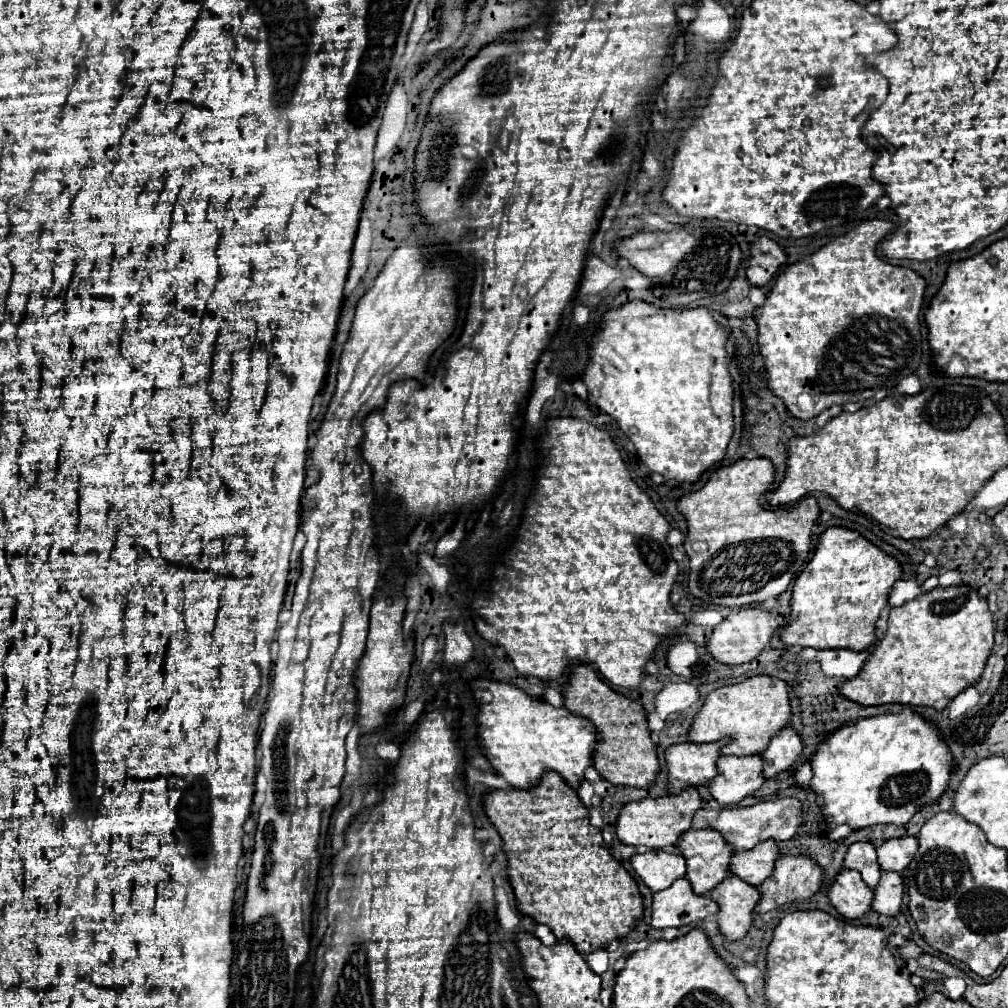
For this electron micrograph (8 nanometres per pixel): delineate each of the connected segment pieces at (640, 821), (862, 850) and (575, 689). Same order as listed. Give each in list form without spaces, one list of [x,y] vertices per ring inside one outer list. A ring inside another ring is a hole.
[[[689,786],[677,796],[661,796],[661,798],[643,798],[637,802],[629,802],[623,806],[617,818],[617,838],[621,844],[629,846],[645,846],[645,848],[665,848],[679,840],[679,836],[691,828],[693,814],[701,808],[701,798],[697,788]]]
[[[855,842],[849,846],[845,860],[843,860],[845,868],[857,870],[863,878],[863,882],[869,888],[875,888],[875,882],[879,882],[881,870],[877,864],[877,856],[875,856],[875,846],[869,842]]]
[[[577,664],[571,668],[569,682],[565,686],[563,702],[573,714],[579,714],[593,722],[597,730],[597,742],[593,752],[593,766],[603,780],[611,784],[649,788],[659,774],[659,760],[655,754],[655,744],[649,736],[645,710],[639,702],[613,692],[591,666]]]

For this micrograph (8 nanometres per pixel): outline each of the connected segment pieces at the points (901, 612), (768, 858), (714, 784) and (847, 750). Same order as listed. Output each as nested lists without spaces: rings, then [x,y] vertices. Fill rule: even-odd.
[[[971,586],[933,588],[889,610],[887,632],[875,644],[861,672],[839,684],[839,694],[861,706],[887,702],[943,710],[983,672],[993,648],[995,622],[987,600]]]
[[[771,840],[757,844],[753,850],[733,852],[729,870],[733,876],[741,878],[751,886],[759,886],[765,876],[771,876],[771,868],[775,868],[775,860],[779,858],[779,848]]]
[[[719,756],[717,774],[707,784],[711,796],[723,806],[751,796],[765,782],[761,764],[761,756]]]
[[[903,708],[901,712],[885,712],[871,718],[859,718],[835,730],[823,744],[817,746],[811,758],[813,778],[809,790],[823,796],[821,812],[829,828],[847,824],[853,830],[873,824],[907,824],[923,806],[933,804],[947,788],[951,776],[951,752],[943,748],[937,728],[921,716]]]

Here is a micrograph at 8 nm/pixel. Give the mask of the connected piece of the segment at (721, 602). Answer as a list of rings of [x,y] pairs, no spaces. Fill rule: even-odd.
[[[737,460],[731,466],[715,470],[709,482],[695,492],[679,498],[679,512],[687,520],[687,538],[683,548],[689,556],[689,582],[691,596],[709,606],[743,608],[749,604],[761,604],[767,598],[777,598],[789,586],[789,582],[801,572],[811,550],[811,528],[819,516],[815,498],[803,498],[791,508],[763,508],[759,500],[773,482],[775,468],[771,460]]]

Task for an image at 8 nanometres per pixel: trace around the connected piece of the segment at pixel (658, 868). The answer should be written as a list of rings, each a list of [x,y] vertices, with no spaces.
[[[647,850],[631,856],[635,874],[653,890],[669,888],[677,878],[685,878],[685,860],[679,854]]]

